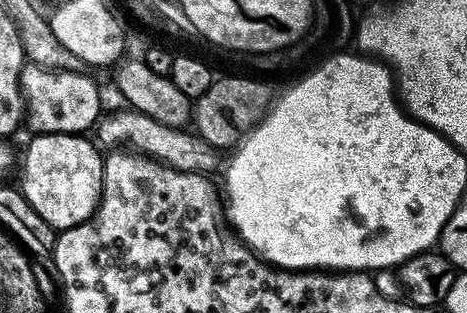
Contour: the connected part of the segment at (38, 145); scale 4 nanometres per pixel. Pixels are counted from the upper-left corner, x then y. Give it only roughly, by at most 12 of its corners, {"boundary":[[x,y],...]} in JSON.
{"boundary":[[36,134],[18,189],[53,231],[100,206],[91,137]]}

